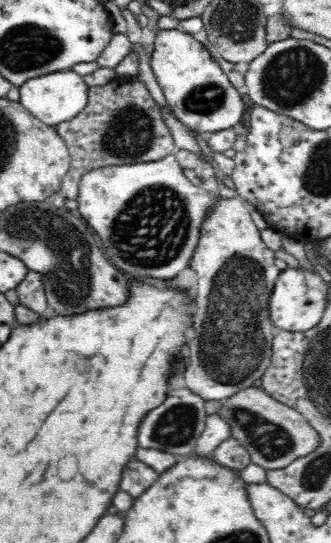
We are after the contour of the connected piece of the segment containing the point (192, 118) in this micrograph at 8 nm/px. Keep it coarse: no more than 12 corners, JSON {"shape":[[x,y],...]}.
{"shape":[[161,30],[151,70],[197,132],[241,126],[245,102],[201,42]]}

